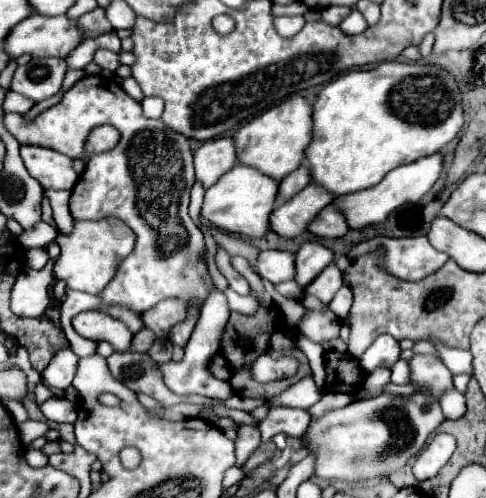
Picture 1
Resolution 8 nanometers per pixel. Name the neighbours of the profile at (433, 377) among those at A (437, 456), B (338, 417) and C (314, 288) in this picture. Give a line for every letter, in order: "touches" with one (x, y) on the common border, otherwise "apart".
A: apart
B: touches (429, 393)
C: apart

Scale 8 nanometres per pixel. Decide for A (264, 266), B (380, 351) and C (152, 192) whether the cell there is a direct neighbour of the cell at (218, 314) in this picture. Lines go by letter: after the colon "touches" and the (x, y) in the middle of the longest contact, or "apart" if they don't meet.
A: apart
B: apart
C: touches (207, 296)

